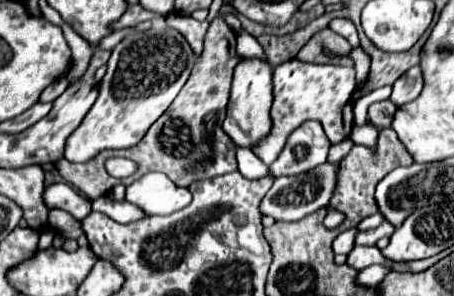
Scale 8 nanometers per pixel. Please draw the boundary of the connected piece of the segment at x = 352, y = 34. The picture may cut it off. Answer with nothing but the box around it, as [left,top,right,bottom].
[328,19,358,47]

